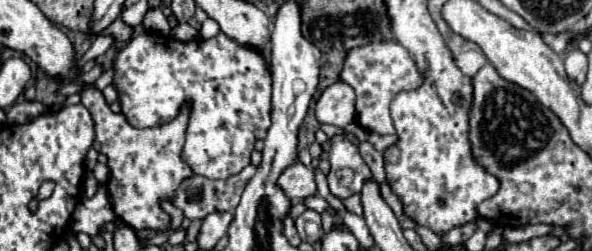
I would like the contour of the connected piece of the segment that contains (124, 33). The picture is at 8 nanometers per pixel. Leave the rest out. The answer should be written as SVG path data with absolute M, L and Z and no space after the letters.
M119 18L119 20L113 22L113 24L111 24L103 34L113 34L117 40L129 40L131 34L133 34L133 28L125 26L125 24L121 22L121 18Z

